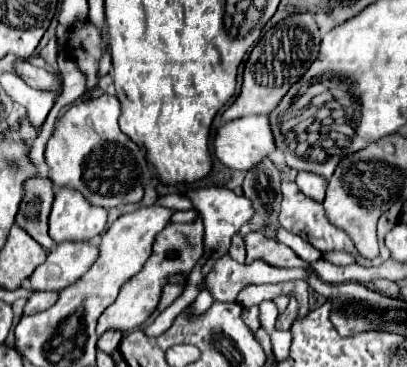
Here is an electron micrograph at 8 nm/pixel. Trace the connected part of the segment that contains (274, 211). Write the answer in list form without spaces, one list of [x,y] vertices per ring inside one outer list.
[[[270,157],[262,159],[258,165],[248,169],[242,189],[256,209],[254,219],[248,223],[250,231],[260,231],[266,237],[274,239],[272,229],[278,227],[280,211],[280,171],[270,161]]]

